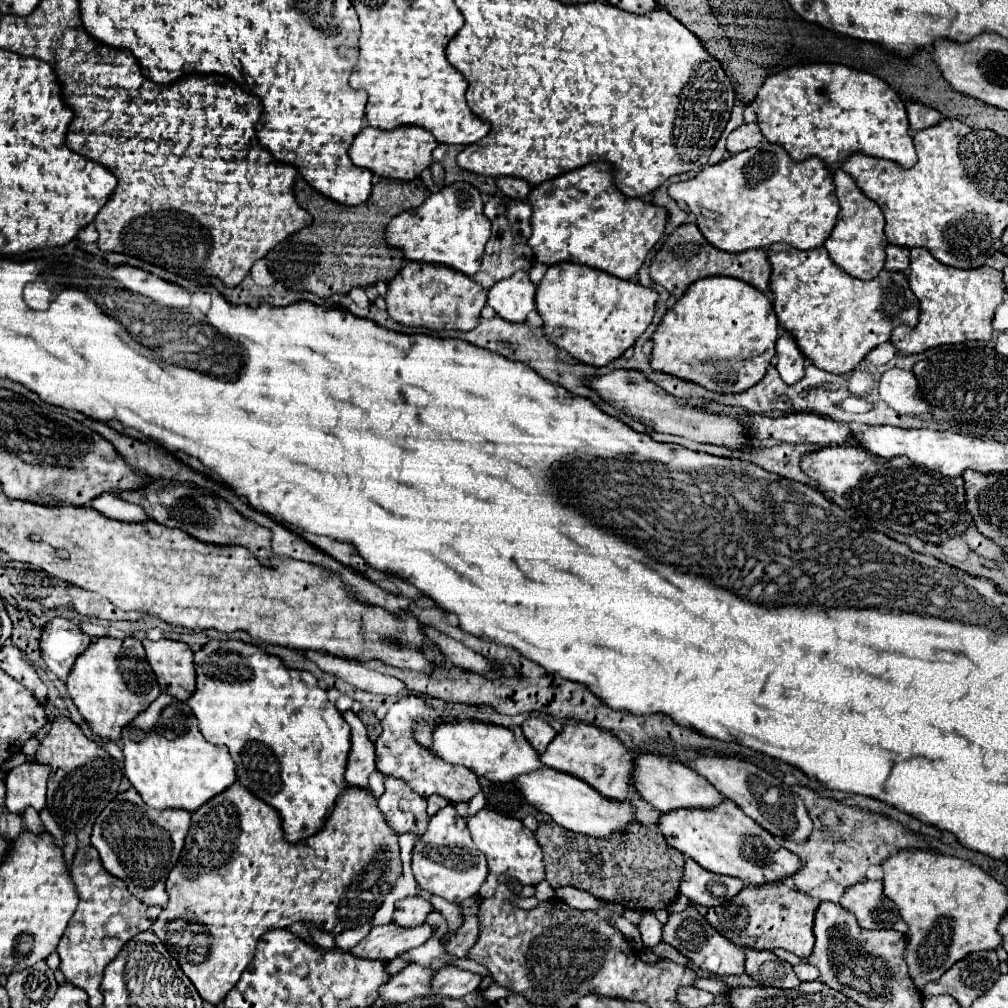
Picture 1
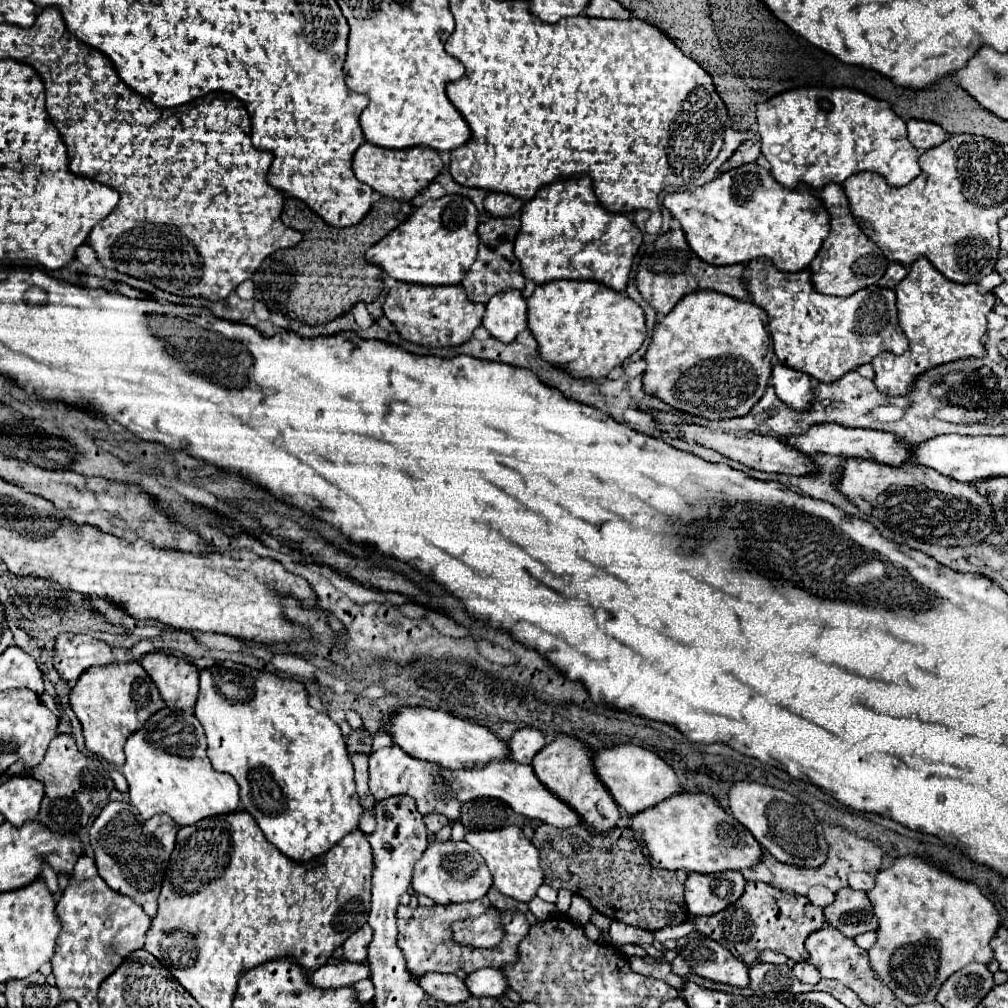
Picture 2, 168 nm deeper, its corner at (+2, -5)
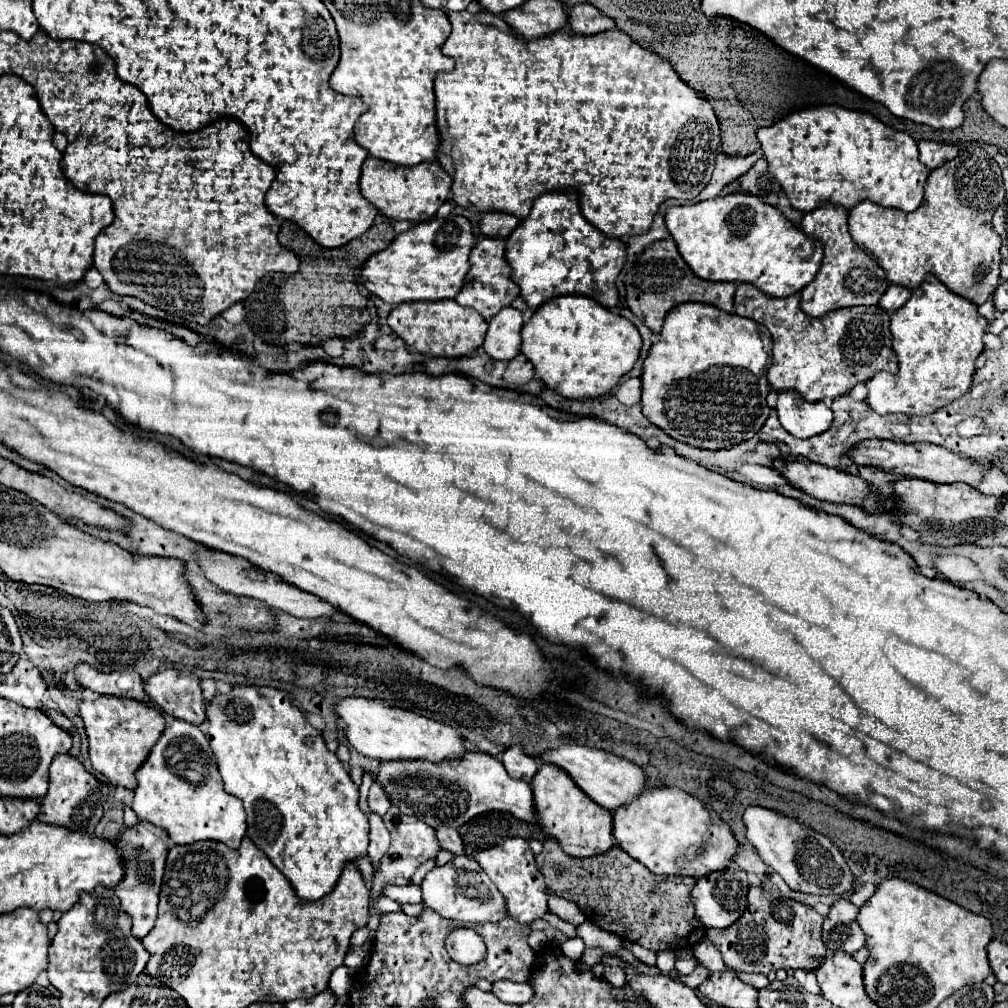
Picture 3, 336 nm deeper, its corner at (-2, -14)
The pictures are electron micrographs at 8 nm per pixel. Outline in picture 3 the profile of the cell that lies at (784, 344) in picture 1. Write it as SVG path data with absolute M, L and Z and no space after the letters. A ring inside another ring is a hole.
M780 391L776 413L782 427L798 439L808 439L824 433L832 425L832 411L824 401L810 403L800 393Z

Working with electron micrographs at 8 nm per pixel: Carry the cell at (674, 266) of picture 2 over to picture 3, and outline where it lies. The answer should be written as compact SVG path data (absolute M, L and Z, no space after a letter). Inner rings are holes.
M674 239L656 241L638 257L634 267L626 273L624 279L626 285L626 303L632 309L636 317L640 317L654 333L658 333L664 325L666 313L686 301L698 301L714 305L726 313L734 313L734 291L736 283L714 283L700 279L694 275L694 271L688 267L688 263L682 259L678 247L674 245Z

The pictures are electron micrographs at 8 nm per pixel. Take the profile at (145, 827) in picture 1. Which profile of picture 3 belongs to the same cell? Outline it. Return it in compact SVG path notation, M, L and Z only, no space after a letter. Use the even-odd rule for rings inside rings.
M138 823L134 827L124 827L120 831L120 837L114 841L114 849L118 857L122 859L124 867L124 877L122 883L114 887L114 895L120 897L122 909L132 915L132 931L140 939L148 935L156 923L156 907L158 907L158 893L162 885L162 875L164 875L164 865L170 849L170 839L168 833L154 827L154 825L144 825Z

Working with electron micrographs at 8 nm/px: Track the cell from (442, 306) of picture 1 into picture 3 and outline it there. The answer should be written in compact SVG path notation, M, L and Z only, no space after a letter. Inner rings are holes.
M454 299L434 301L434 303L412 301L396 305L388 315L388 325L400 339L404 339L404 343L410 349L426 357L470 355L482 345L484 335L488 331L488 323L486 319L482 319L482 315L478 315L474 309L458 305Z

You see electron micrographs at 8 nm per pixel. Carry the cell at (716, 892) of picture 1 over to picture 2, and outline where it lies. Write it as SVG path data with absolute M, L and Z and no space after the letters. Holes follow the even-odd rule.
M738 870L718 874L690 872L686 880L686 904L692 916L712 916L734 904L744 892L746 880Z

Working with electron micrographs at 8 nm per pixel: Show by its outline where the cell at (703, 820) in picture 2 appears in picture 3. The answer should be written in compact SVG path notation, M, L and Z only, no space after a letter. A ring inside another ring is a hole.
M650 787L630 807L622 807L614 811L612 815L614 815L614 837L620 843L620 847L626 849L636 861L640 861L644 867L648 867L656 875L704 877L704 875L726 869L738 855L740 843L736 841L730 825L722 821L716 813L712 815L704 807L702 801L694 799L686 791L678 791L672 787L662 787L662 789Z

